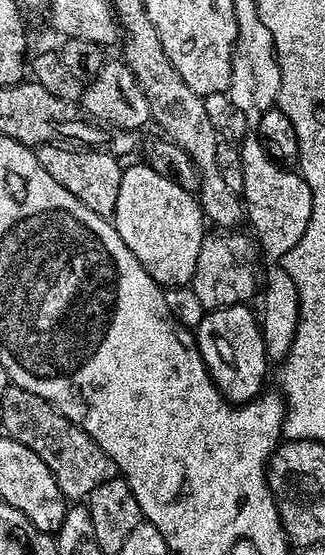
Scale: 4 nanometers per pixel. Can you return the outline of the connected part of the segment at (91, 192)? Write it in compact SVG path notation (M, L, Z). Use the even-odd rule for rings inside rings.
M43 144L35 152L37 164L43 166L43 170L47 174L51 174L51 178L55 182L59 182L59 186L63 190L67 190L71 196L82 204L87 212L99 214L102 218L111 218L115 214L115 206L119 202L119 182L121 181L121 173L123 164L118 157L112 156L107 150L86 150L81 146L62 146L60 144Z

